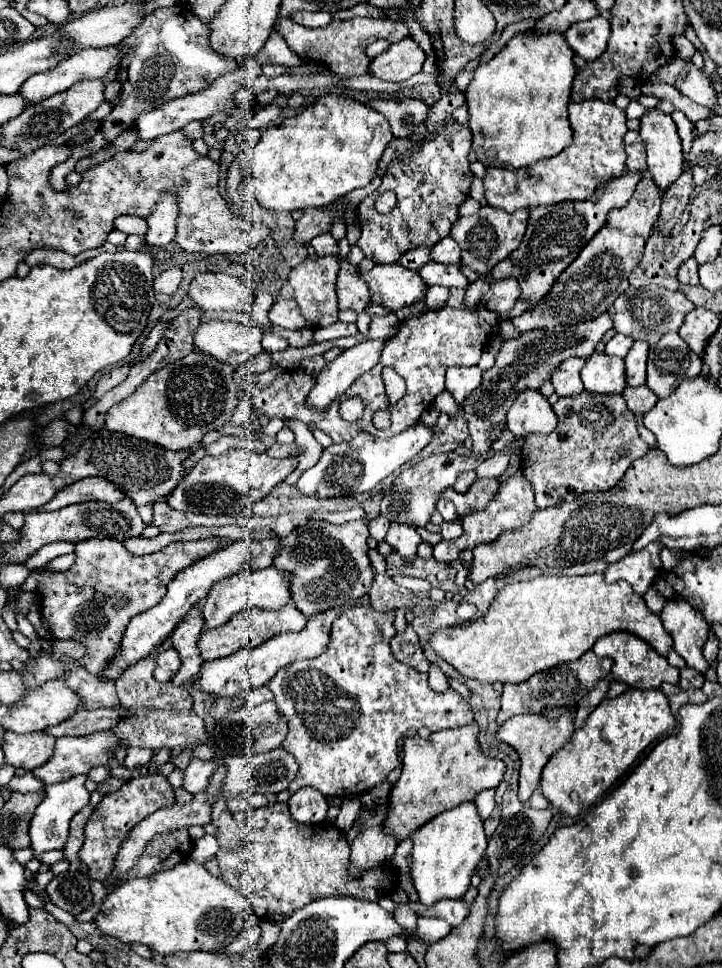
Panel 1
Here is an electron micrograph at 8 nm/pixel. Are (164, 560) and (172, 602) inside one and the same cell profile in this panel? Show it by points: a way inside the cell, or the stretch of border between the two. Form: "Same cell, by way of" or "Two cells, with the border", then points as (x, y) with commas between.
Two cells, with the border (146, 611), (156, 606), (166, 595), (166, 586), (180, 570), (193, 565)

